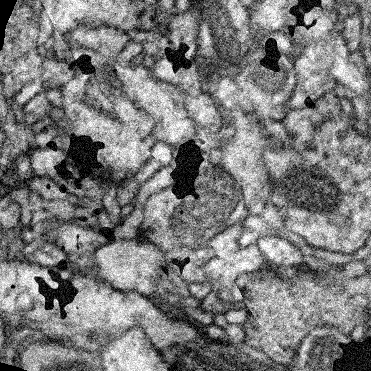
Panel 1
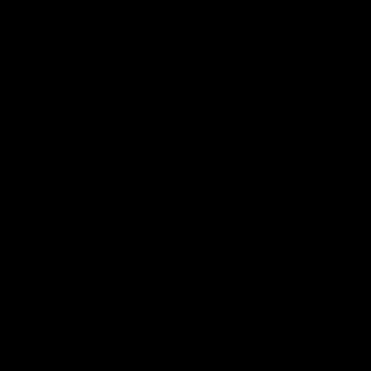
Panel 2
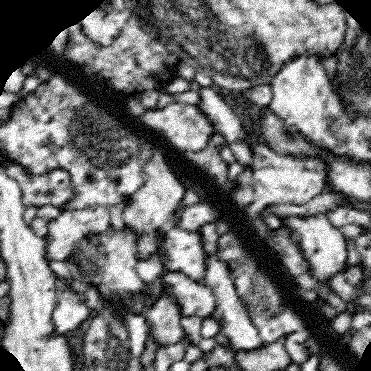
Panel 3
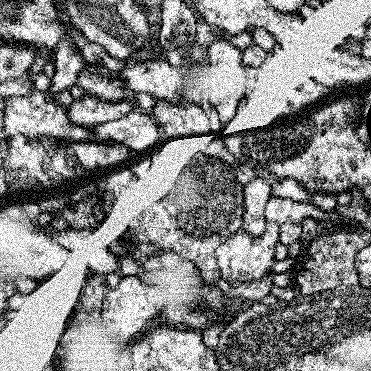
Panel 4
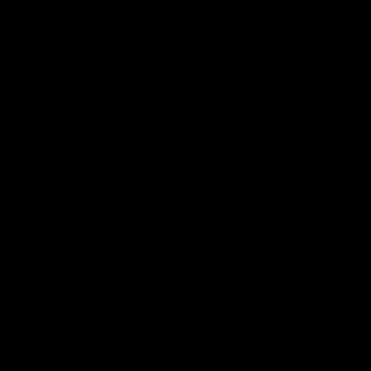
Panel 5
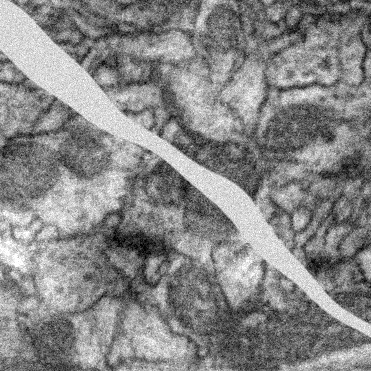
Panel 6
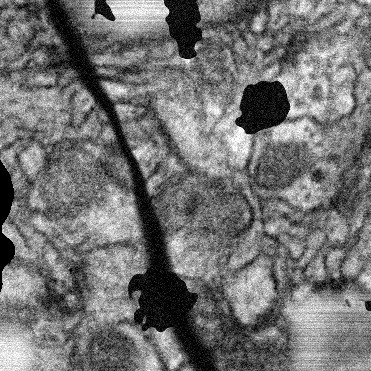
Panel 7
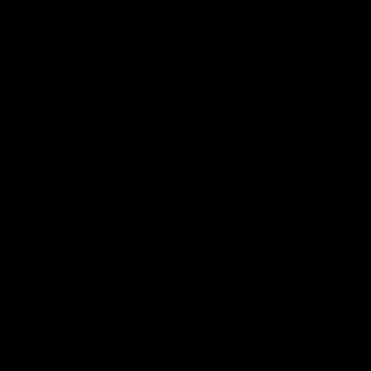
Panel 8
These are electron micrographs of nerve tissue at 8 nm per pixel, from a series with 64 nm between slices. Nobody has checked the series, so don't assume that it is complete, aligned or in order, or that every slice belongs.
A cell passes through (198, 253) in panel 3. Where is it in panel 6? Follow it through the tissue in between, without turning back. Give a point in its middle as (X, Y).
(141, 96)

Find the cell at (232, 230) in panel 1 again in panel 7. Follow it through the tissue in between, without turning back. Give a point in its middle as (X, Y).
(253, 290)

